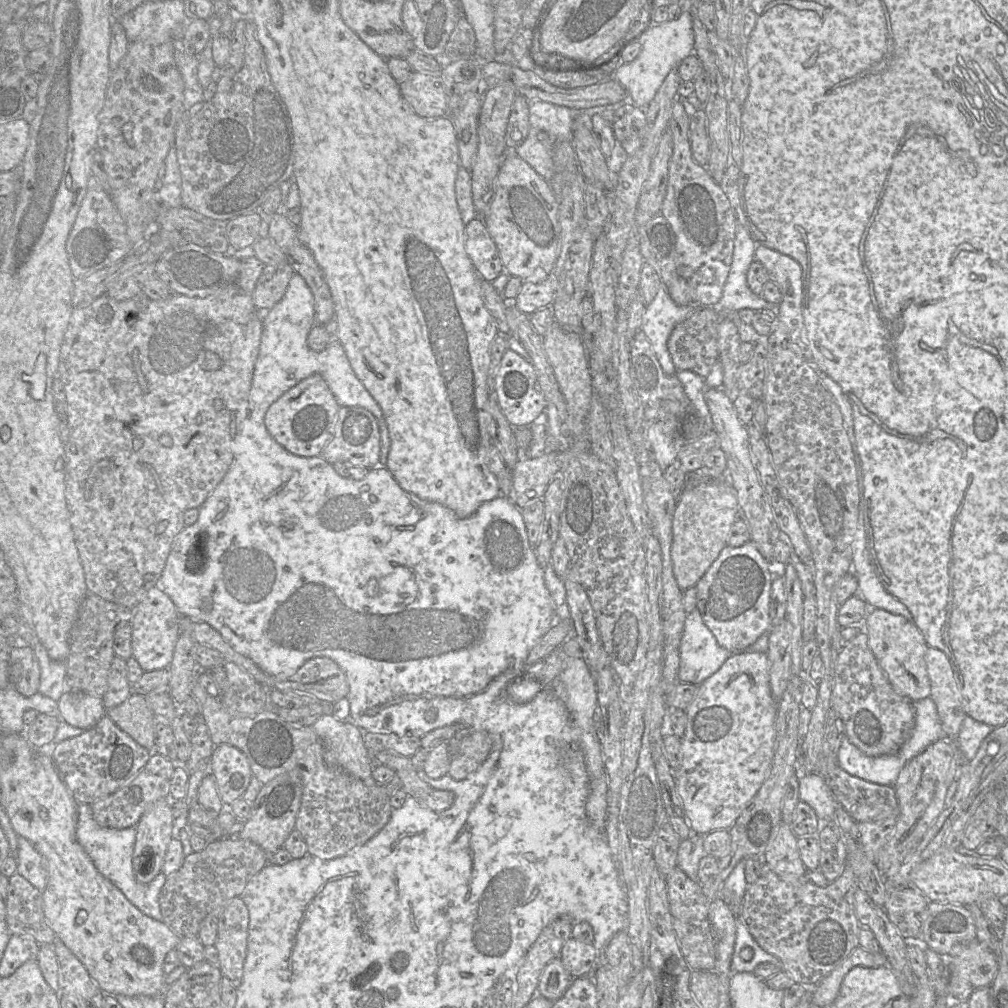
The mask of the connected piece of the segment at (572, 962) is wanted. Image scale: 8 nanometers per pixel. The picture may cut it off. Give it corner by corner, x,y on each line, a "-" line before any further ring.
570,937
563,945
559,957
573,978
584,977
595,970
598,950
593,943

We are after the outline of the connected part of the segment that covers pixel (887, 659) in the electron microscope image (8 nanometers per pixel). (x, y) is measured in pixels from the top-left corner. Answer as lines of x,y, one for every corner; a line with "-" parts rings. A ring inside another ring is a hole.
869,608
862,628
868,635
869,647
877,663
894,690
910,701
930,697
930,680
926,668
929,646
914,622
883,609

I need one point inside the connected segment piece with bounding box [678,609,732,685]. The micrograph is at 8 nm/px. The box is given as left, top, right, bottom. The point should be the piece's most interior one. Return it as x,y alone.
701,656

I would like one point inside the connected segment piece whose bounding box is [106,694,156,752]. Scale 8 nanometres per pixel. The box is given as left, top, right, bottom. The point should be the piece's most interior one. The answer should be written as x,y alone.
133,716

